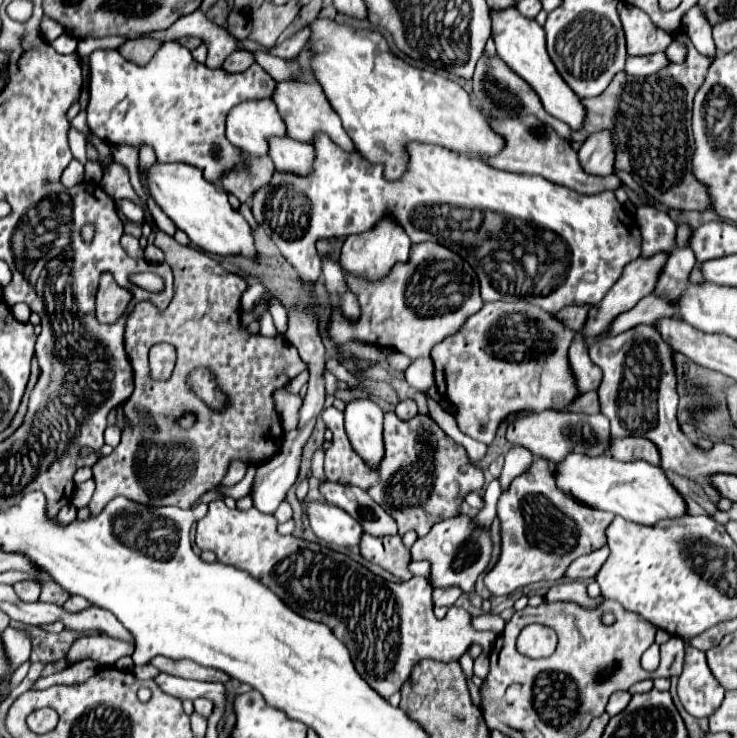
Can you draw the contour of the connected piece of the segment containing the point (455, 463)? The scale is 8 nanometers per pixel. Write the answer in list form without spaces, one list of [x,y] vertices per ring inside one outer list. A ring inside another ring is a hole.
[[[326,408],[322,412],[322,420],[326,428],[332,430],[332,446],[326,450],[326,460],[324,460],[324,472],[328,482],[336,482],[342,486],[358,486],[362,488],[376,504],[380,504],[398,524],[400,536],[404,536],[408,530],[414,530],[418,538],[426,536],[434,524],[446,518],[454,518],[460,514],[460,502],[464,500],[466,494],[478,492],[482,489],[485,478],[484,472],[472,464],[468,452],[464,446],[456,444],[444,430],[428,416],[428,414],[416,414],[416,418],[402,420],[396,418],[396,412],[388,412],[384,418],[384,456],[376,468],[370,468],[350,446],[350,440],[344,432],[344,416],[336,408]]]

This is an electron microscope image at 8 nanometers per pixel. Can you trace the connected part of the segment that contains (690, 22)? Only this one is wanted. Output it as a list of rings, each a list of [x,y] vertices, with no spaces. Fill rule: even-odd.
[[[694,6],[692,10],[688,10],[688,14],[684,14],[684,32],[690,36],[694,48],[714,60],[716,58],[716,44],[712,38],[712,26],[708,24],[708,20],[704,18],[704,14],[700,14],[700,8]]]

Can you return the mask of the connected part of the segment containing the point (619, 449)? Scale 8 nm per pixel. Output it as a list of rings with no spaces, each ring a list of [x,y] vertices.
[[[628,436],[628,438],[612,438],[612,456],[622,462],[646,460],[652,464],[660,464],[660,450],[648,438]]]

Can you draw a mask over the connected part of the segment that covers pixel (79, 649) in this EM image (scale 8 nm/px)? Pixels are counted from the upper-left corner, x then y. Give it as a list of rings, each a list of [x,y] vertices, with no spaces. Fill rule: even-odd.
[[[104,634],[84,636],[76,640],[68,652],[68,664],[76,664],[82,660],[94,660],[98,664],[114,664],[118,658],[134,652],[132,644],[126,644],[116,638],[108,638]]]

